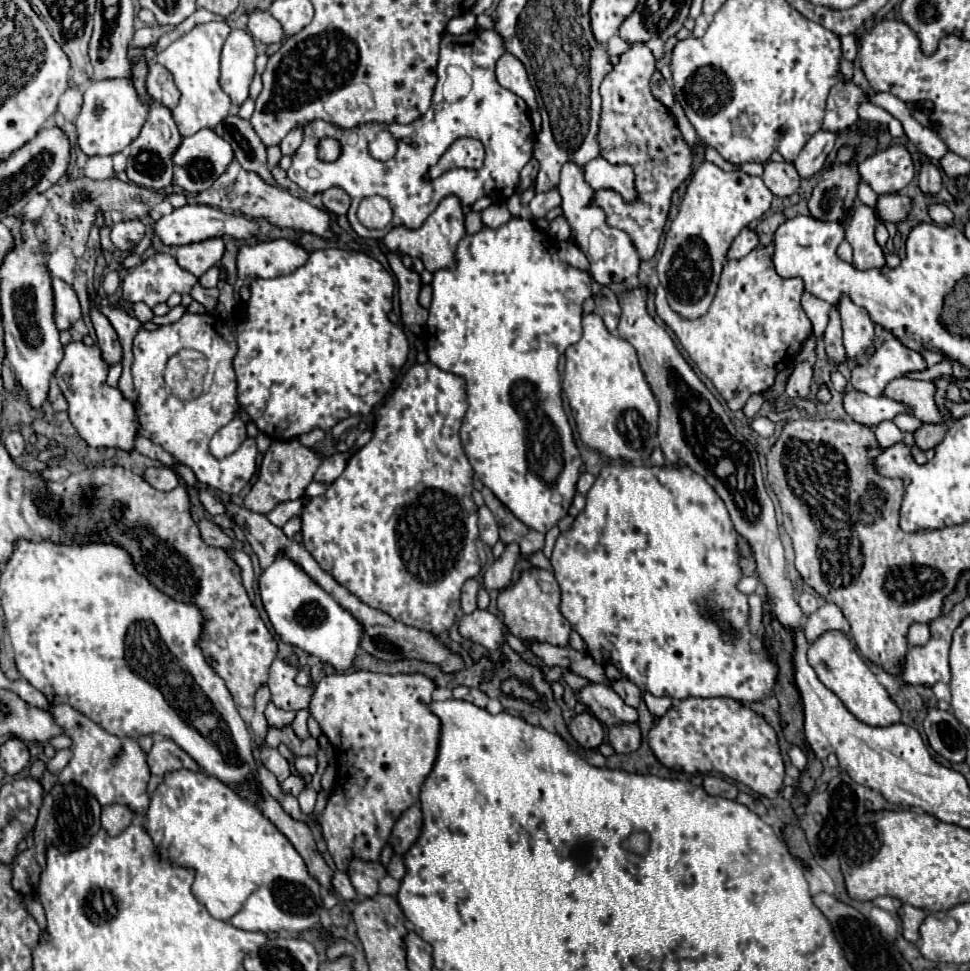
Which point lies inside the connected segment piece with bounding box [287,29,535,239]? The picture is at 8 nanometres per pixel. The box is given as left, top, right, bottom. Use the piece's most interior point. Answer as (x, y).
(500, 119)

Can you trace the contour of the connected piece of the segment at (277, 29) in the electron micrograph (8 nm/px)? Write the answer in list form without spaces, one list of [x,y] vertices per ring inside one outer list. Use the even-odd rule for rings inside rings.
[[[253,11],[249,15],[249,33],[265,45],[273,45],[285,39],[285,31],[277,19],[265,11]]]

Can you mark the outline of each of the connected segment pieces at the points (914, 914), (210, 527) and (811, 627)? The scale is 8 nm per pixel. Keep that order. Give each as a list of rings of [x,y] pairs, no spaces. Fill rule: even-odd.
[[[903,905],[899,909],[899,917],[901,917],[901,925],[903,925],[903,937],[911,943],[919,941],[919,925],[921,919],[925,919],[925,911],[917,909],[913,905]]]
[[[201,519],[199,523],[197,523],[197,527],[199,527],[199,533],[201,533],[201,539],[207,543],[207,545],[213,545],[213,547],[221,547],[221,549],[233,549],[233,541],[225,535],[225,531],[219,527],[219,525],[215,525],[215,523],[211,523],[209,519]]]
[[[823,601],[821,607],[815,613],[807,615],[805,625],[803,625],[805,637],[809,641],[815,641],[825,631],[833,631],[833,629],[849,633],[849,623],[847,623],[847,619],[843,617],[843,613],[841,613],[841,609],[837,605],[827,603],[827,601]]]

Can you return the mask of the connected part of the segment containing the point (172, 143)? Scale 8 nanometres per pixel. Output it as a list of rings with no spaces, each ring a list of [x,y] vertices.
[[[141,61],[133,67],[133,79],[135,79],[135,87],[137,87],[139,95],[151,105],[151,111],[149,111],[149,119],[145,121],[139,137],[131,143],[131,155],[127,159],[127,177],[129,177],[129,181],[133,181],[141,187],[159,191],[159,189],[165,189],[167,185],[171,185],[171,179],[173,179],[171,157],[173,157],[173,151],[177,149],[177,143],[181,143],[181,133],[171,117],[171,111],[167,107],[161,107],[159,103],[153,103],[153,99],[149,99],[149,93],[145,91],[145,85],[143,85],[147,79],[145,61]]]

